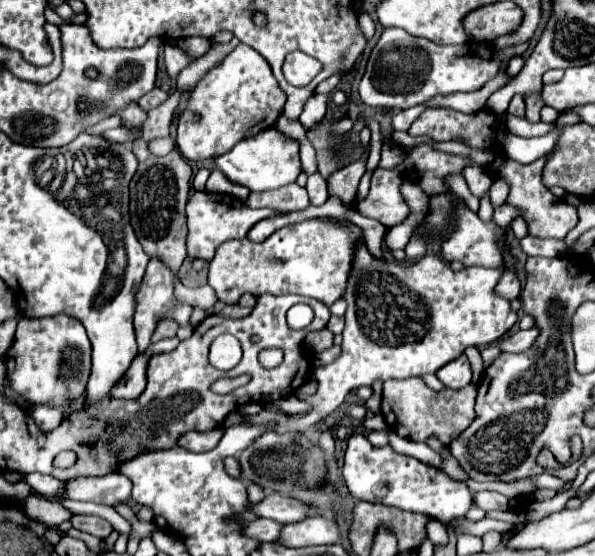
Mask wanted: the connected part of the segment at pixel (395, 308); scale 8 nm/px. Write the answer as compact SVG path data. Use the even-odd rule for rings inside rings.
M360 244L344 294L348 310L342 332L342 354L332 364L314 370L318 392L310 398L310 414L293 417L266 410L256 415L234 411L226 417L224 427L242 422L275 423L283 429L304 432L314 422L332 414L354 388L372 386L374 380L436 372L458 358L468 346L480 348L496 342L518 320L518 314L510 310L510 302L494 294L502 272L502 268L490 270L480 266L452 272L450 264L438 252L430 252L414 264L404 266L394 260L378 260L368 252L366 244Z

